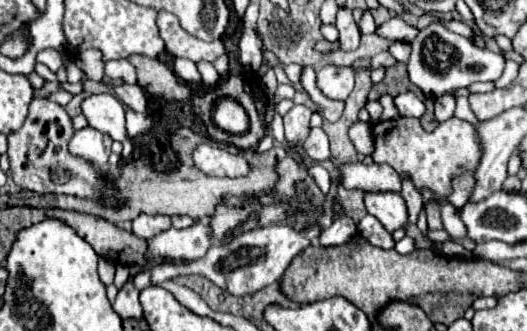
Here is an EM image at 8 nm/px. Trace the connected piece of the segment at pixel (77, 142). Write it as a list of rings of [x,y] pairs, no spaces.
[[[90,126],[78,130],[72,136],[72,140],[68,142],[68,150],[72,152],[72,156],[88,160],[90,164],[96,164],[98,168],[108,166],[110,146],[112,146],[112,140],[106,134],[94,130]]]

